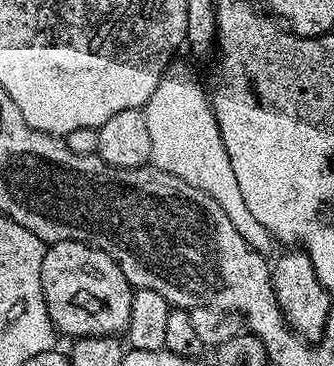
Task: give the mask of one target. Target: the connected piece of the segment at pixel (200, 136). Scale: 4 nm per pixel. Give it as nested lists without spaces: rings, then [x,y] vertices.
[[[175,57],[170,60],[170,64],[164,69],[160,77],[160,85],[156,85],[156,93],[147,101],[144,114],[148,121],[148,134],[154,135],[154,145],[150,158],[153,166],[162,171],[174,174],[176,171],[182,171],[182,179],[188,181],[196,189],[208,193],[224,213],[228,213],[228,221],[236,225],[240,237],[248,241],[250,247],[256,249],[267,257],[275,254],[276,240],[260,221],[256,221],[255,215],[248,210],[248,205],[244,201],[244,196],[240,193],[240,185],[236,181],[236,173],[232,173],[232,161],[228,161],[228,149],[224,149],[224,137],[218,128],[218,122],[214,116],[214,109],[207,102],[208,91],[198,84],[198,75],[182,60],[182,57]]]

